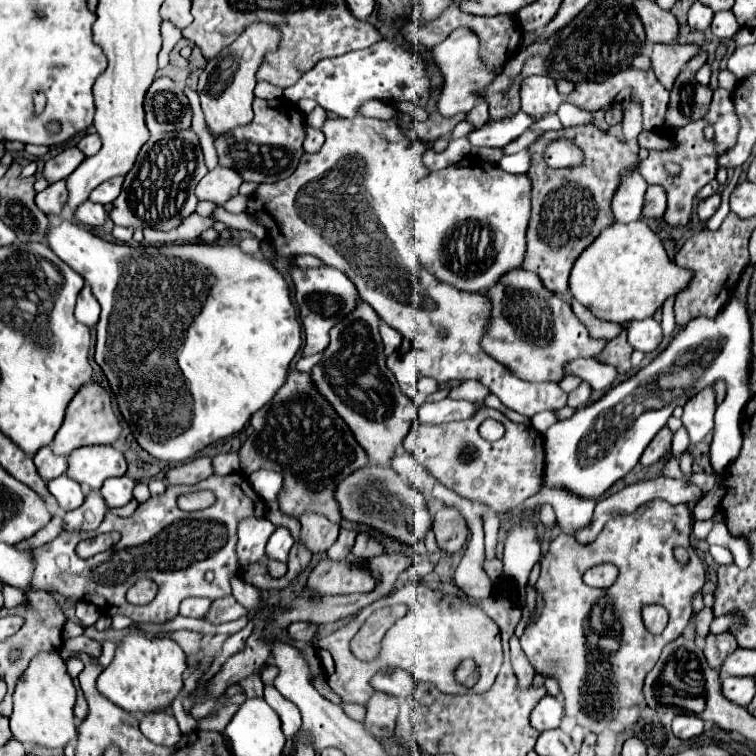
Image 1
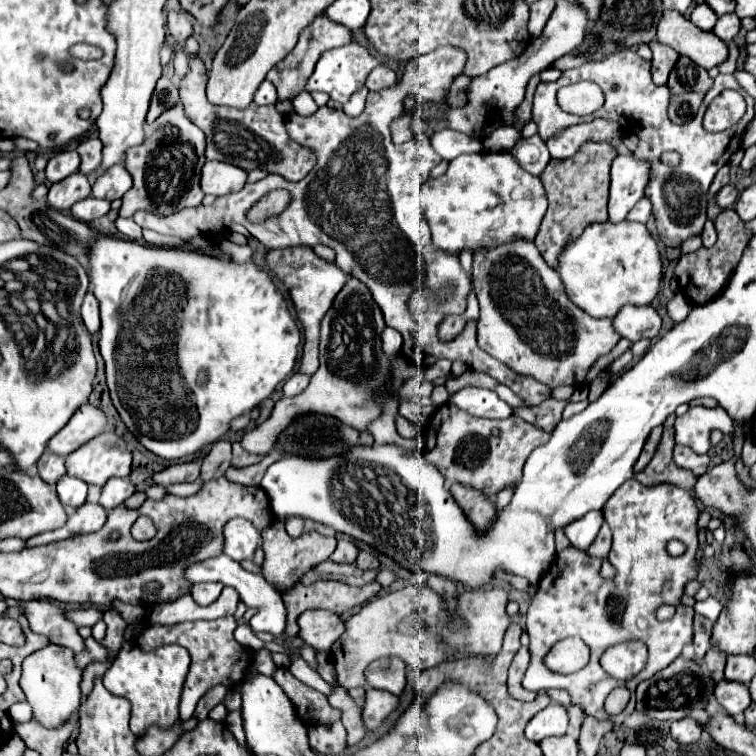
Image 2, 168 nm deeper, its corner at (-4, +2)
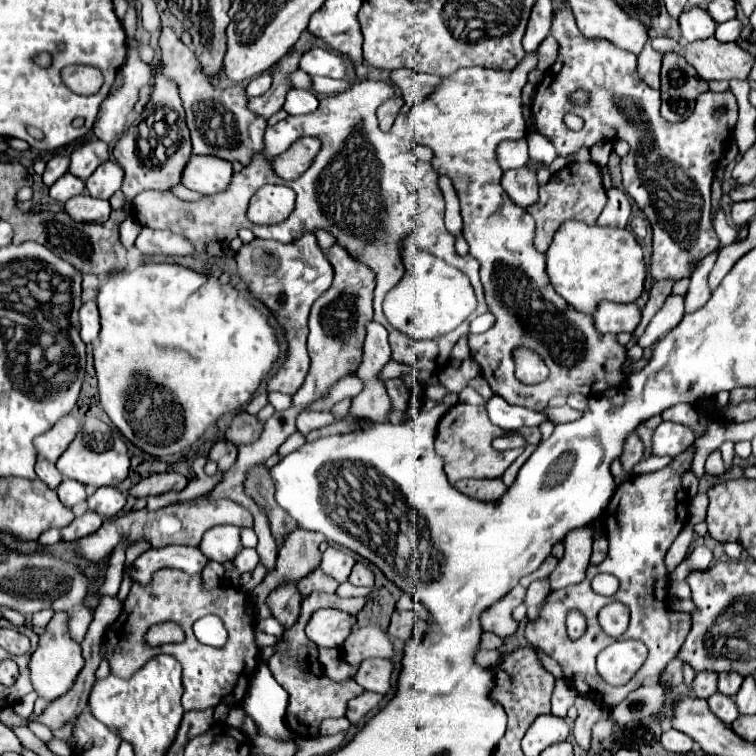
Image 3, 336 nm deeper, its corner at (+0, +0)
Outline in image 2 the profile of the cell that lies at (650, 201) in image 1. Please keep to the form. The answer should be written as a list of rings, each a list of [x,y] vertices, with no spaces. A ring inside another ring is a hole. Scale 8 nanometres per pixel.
[[[643,198],[643,200],[639,200],[639,202],[635,204],[635,208],[633,208],[633,210],[631,210],[631,214],[627,216],[627,220],[647,224],[649,216],[651,216],[651,202],[649,202],[647,198]]]

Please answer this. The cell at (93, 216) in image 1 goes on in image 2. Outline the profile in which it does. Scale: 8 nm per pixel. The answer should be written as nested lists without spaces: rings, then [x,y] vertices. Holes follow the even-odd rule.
[[[93,196],[77,202],[71,206],[71,214],[73,218],[81,220],[81,222],[93,222],[93,220],[99,220],[101,216],[105,216],[107,212],[111,210],[111,202],[105,202],[105,200],[97,200]]]

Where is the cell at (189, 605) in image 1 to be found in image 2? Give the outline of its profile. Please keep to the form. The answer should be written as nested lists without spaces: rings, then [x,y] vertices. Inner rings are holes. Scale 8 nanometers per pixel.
[[[205,582],[205,584],[193,584],[193,590],[191,590],[191,596],[193,600],[199,604],[199,606],[209,606],[211,602],[217,600],[217,596],[221,594],[223,586],[219,582]]]

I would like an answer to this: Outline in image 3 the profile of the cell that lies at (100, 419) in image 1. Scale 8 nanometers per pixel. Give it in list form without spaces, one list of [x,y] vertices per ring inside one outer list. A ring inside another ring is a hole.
[[[63,416],[49,432],[37,436],[35,448],[39,456],[47,458],[49,462],[55,462],[71,444],[71,440],[77,436],[81,430],[81,422],[73,416]]]

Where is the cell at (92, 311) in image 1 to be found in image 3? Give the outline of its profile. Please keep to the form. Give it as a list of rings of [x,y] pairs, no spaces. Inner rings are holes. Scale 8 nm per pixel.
[[[85,302],[81,306],[79,322],[81,322],[81,340],[85,344],[91,344],[99,334],[99,312],[95,302]]]

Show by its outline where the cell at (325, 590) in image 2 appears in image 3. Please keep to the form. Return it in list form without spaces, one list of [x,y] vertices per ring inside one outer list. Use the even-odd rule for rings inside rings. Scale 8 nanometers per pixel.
[[[313,592],[301,602],[301,614],[297,622],[285,630],[283,642],[277,644],[277,652],[269,658],[267,666],[273,678],[289,692],[289,706],[287,706],[287,726],[293,730],[295,736],[313,738],[317,736],[317,728],[325,718],[343,718],[347,712],[347,702],[363,694],[365,690],[353,682],[333,682],[325,676],[319,660],[317,660],[317,646],[305,636],[305,624],[309,622],[311,614],[319,608],[337,608],[347,614],[357,614],[365,606],[367,598],[341,598],[337,594],[327,592]]]

